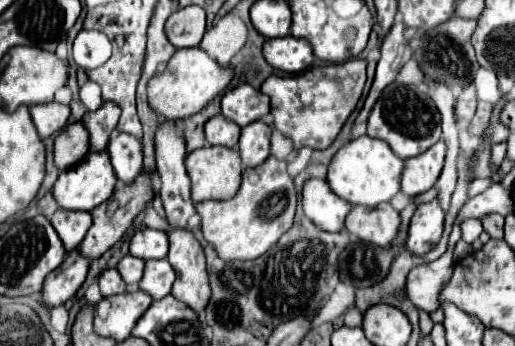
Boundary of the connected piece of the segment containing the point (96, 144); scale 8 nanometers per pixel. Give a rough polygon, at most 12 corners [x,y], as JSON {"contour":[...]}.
{"contour":[[105,101],[83,117],[91,151],[107,147],[121,109]]}

